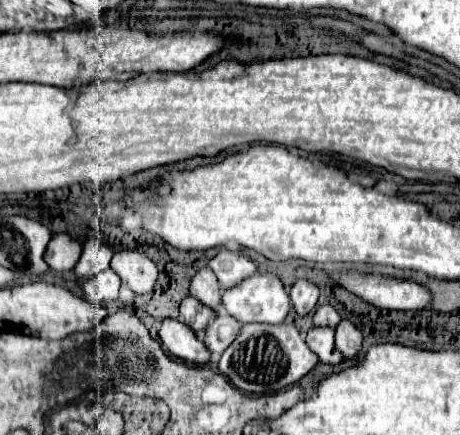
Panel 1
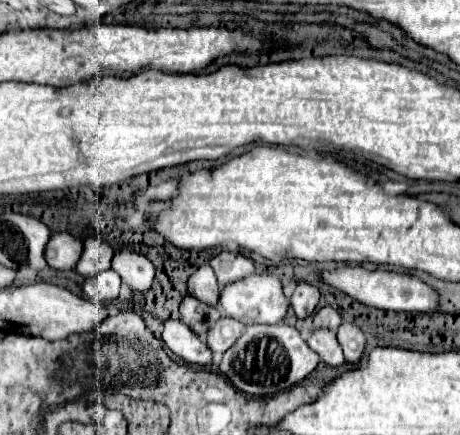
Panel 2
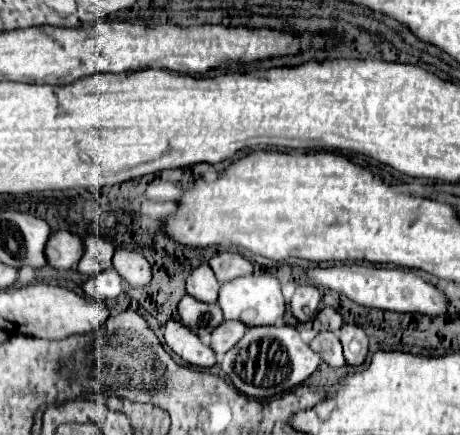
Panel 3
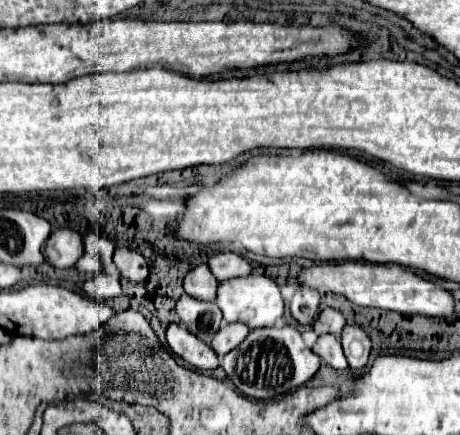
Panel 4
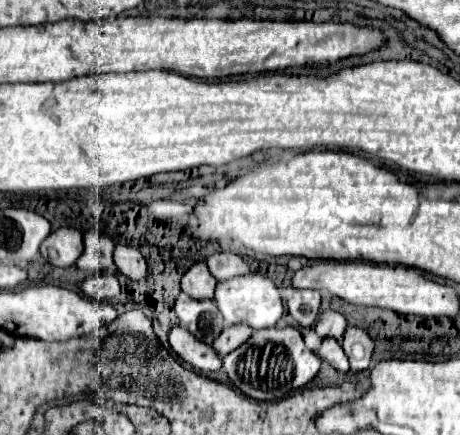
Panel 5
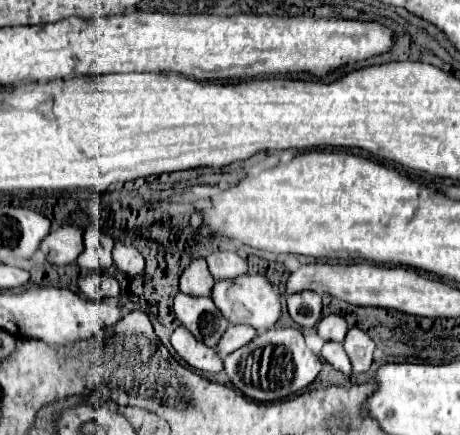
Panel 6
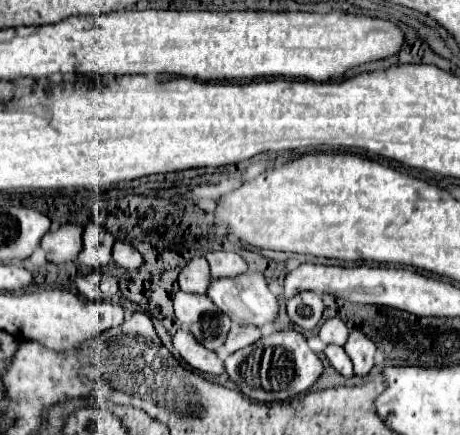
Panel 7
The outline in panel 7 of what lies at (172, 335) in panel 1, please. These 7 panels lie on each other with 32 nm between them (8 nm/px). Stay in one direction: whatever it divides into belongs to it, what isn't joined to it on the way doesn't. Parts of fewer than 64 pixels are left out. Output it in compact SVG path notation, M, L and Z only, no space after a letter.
M178 330L174 334L174 348L176 352L196 370L212 374L212 376L220 376L224 374L224 362L210 350L206 350L202 344L196 342L196 338L186 332L186 330Z

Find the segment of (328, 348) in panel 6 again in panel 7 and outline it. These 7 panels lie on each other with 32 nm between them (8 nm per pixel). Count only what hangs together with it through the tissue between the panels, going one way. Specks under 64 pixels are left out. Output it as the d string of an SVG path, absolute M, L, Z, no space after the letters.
M326 346L326 358L330 360L330 364L346 378L352 378L354 376L354 370L352 370L352 362L348 358L348 354L344 352L344 348L338 348L338 346Z

